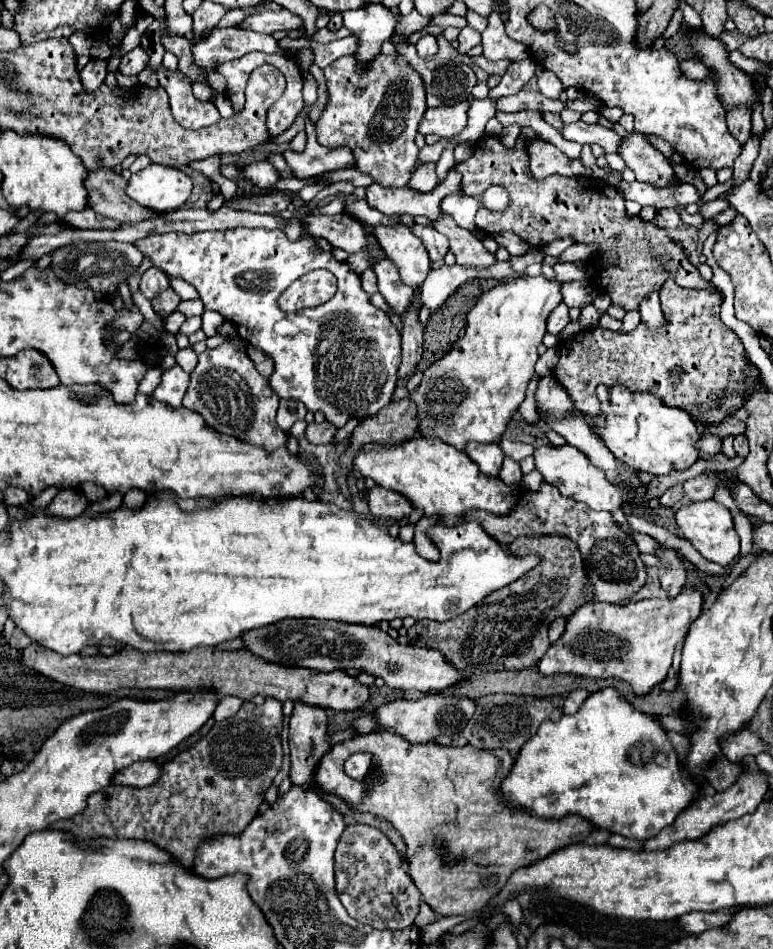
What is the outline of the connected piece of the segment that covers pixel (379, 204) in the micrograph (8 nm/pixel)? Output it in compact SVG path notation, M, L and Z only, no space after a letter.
M454 167L448 171L446 179L430 193L420 193L410 187L378 187L376 183L366 187L366 201L372 209L378 209L384 215L424 215L428 219L436 219L440 215L440 201L446 195L460 191L458 171Z

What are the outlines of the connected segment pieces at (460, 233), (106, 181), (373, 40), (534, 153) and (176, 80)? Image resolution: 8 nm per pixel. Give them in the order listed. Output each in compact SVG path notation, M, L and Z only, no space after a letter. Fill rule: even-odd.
M442 211L442 219L430 223L438 233L444 233L450 239L450 251L456 255L456 263L466 267L488 267L496 257L484 249L484 245L468 231L456 225L456 221Z
M100 167L98 171L90 171L84 187L88 191L90 209L118 223L138 223L154 217L152 211L140 207L124 193L126 181L114 171L106 171L104 167Z
M368 3L366 7L346 11L342 15L344 25L352 29L352 35L356 35L360 41L360 49L356 53L356 69L362 71L368 65L368 61L380 53L380 45L394 33L396 19L392 11L382 7L380 3Z
M532 141L528 147L530 153L530 173L534 179L546 179L552 173L564 177L592 177L592 171L582 165L580 159L570 159L552 143Z
M160 65L156 69L156 75L158 75L158 85L166 89L170 97L170 109L174 119L184 129L202 129L220 119L220 113L210 101L202 103L194 99L192 81L186 75L182 75L178 69L170 71Z

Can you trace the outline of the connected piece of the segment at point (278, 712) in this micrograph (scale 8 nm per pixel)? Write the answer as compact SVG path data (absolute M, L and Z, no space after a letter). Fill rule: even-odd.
M266 699L264 705L244 701L244 705L234 717L214 723L210 733L202 737L194 747L178 753L172 761L166 761L156 783L142 789L108 785L106 789L96 791L88 797L88 805L82 813L68 819L66 823L60 823L58 827L74 833L78 839L94 839L98 835L114 839L150 841L172 853L172 857L176 857L186 869L190 869L194 863L196 847L204 839L220 833L238 835L256 817L258 807L264 801L264 793L272 785L272 779L282 765L282 717L282 703L276 699Z

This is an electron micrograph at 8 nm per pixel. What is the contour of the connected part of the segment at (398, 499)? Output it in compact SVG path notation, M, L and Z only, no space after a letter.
M374 487L370 489L368 493L368 499L370 499L370 511L376 519L404 519L412 513L412 503L404 497L404 495L398 495L396 491L390 491L390 489L384 489L384 487Z

